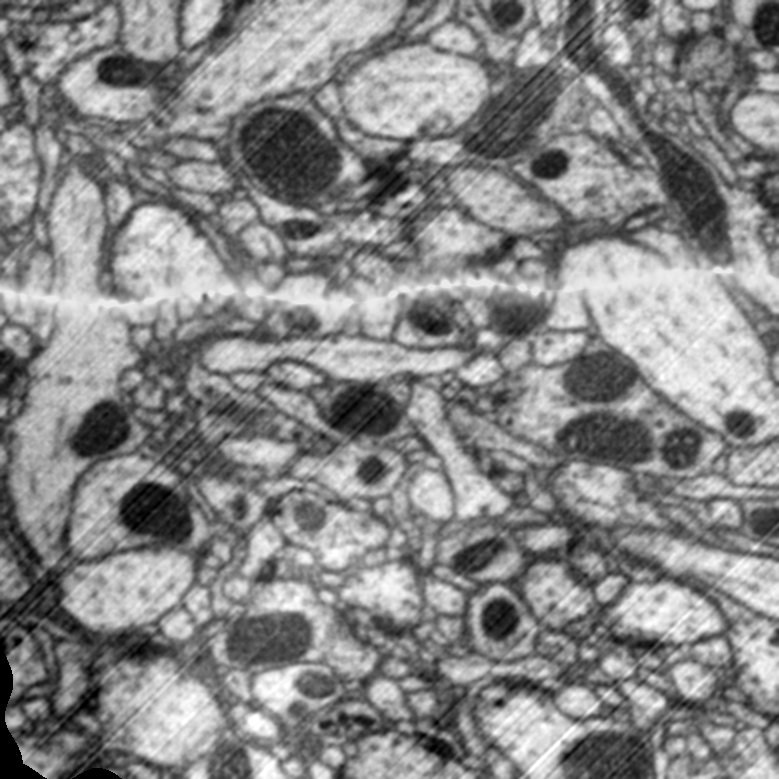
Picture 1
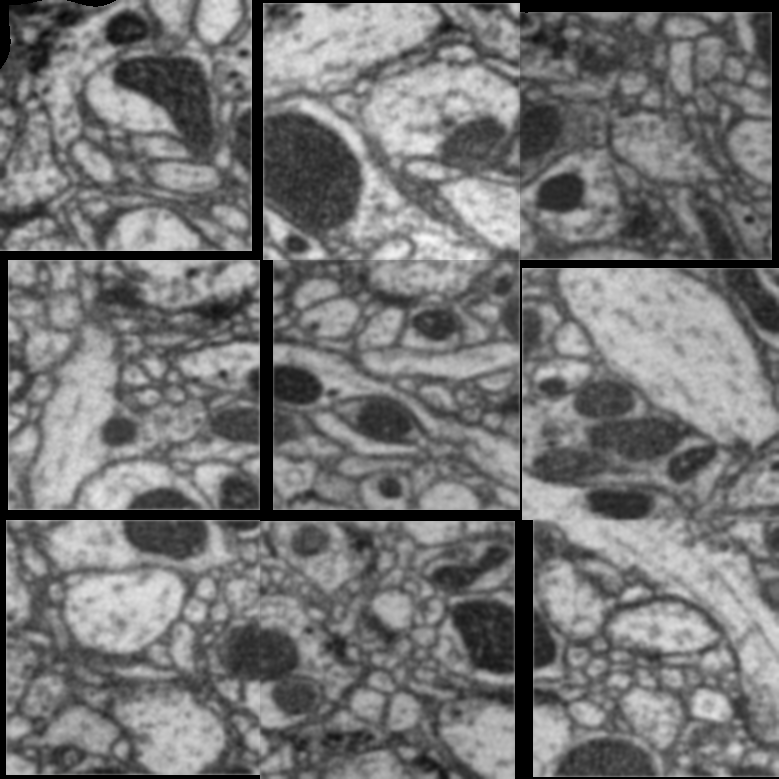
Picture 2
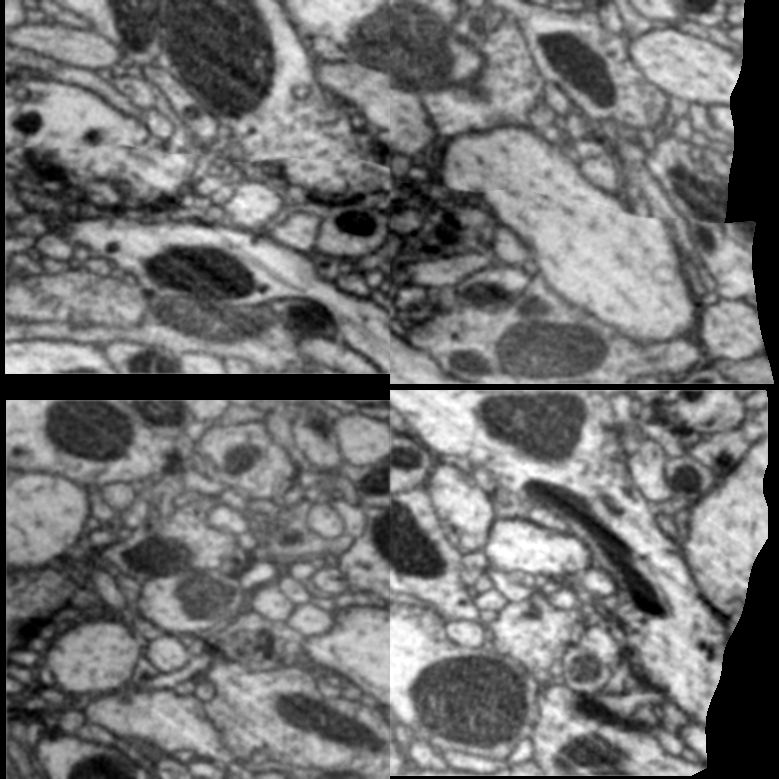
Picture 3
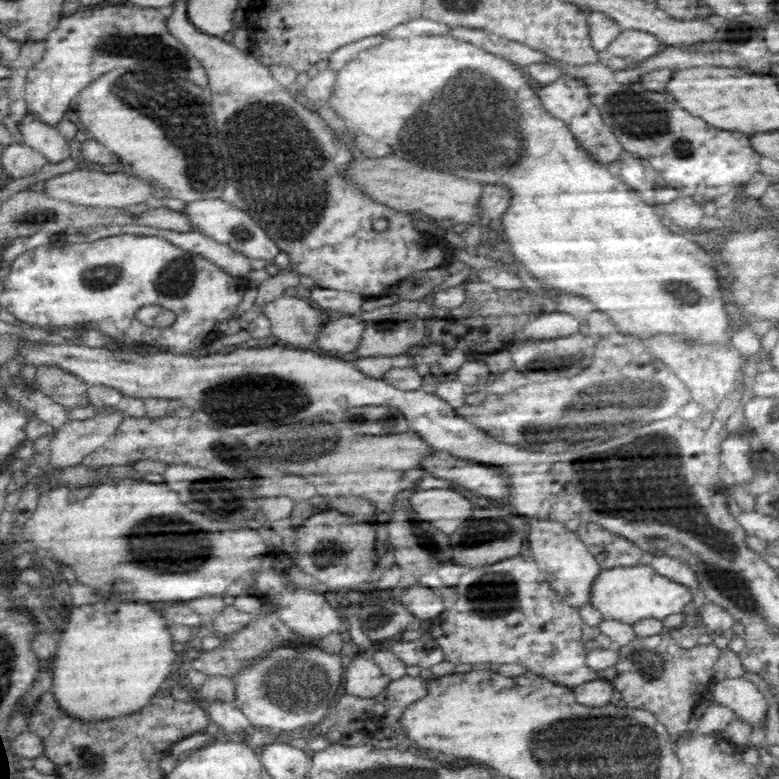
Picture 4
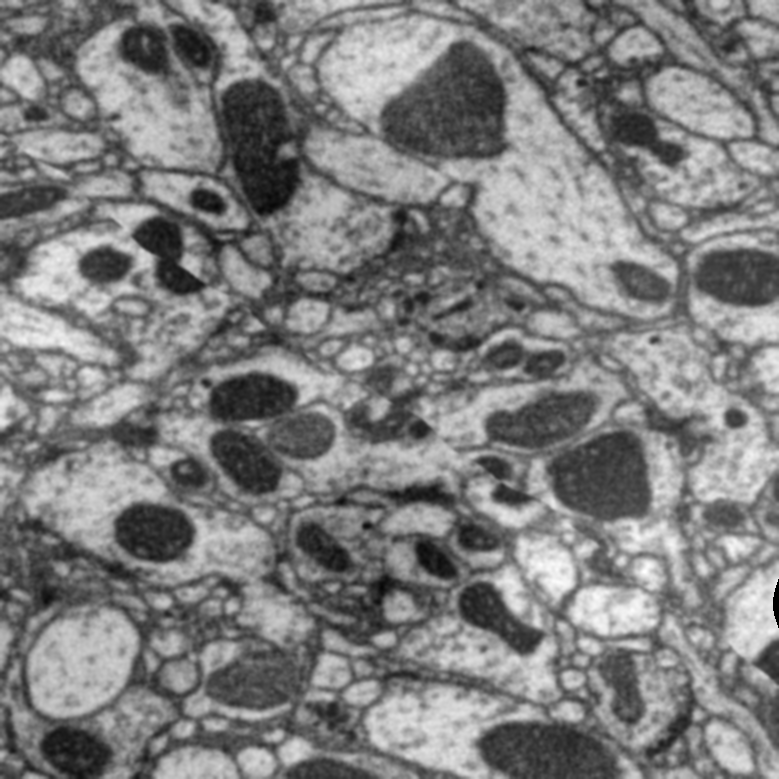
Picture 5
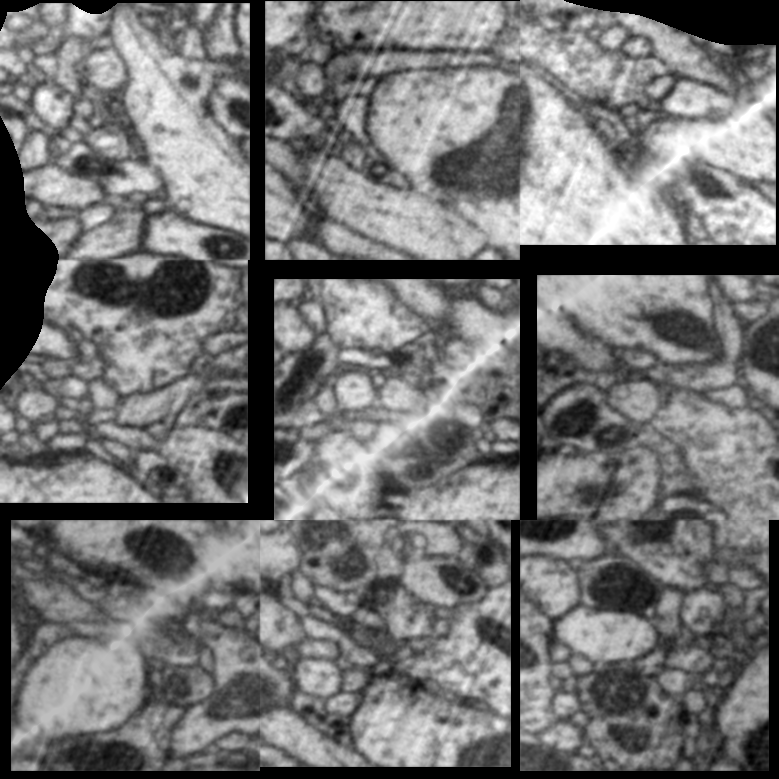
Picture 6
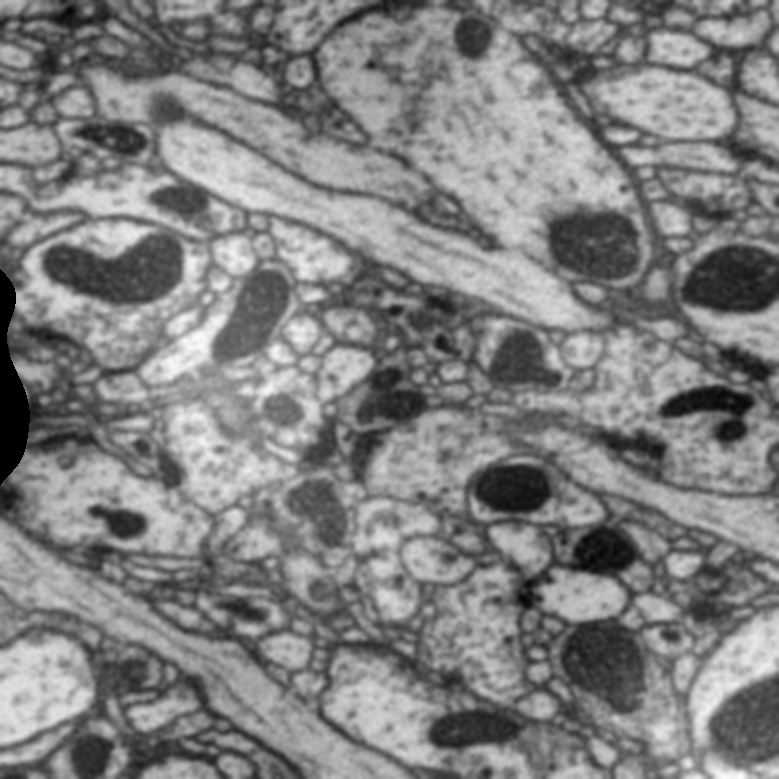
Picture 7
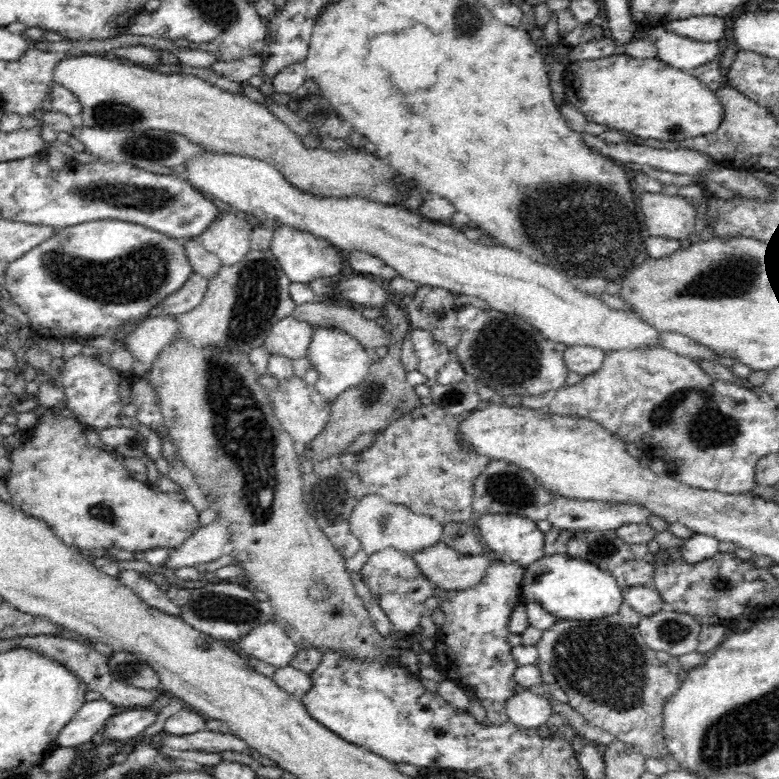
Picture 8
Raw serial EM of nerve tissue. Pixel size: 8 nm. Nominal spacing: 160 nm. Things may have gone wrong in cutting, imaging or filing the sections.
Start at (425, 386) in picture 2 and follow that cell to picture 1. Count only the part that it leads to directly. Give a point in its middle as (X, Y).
(476, 495)

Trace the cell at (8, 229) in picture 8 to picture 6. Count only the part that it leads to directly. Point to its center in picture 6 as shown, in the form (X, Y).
(125, 233)

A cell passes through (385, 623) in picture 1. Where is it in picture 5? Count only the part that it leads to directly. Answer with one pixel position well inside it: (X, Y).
(399, 606)

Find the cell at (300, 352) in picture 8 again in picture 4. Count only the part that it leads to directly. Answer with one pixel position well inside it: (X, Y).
(340, 338)

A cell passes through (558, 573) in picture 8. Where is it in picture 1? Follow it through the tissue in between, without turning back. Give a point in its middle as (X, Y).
(661, 611)

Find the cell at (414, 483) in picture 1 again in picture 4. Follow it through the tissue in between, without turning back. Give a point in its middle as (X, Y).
(445, 510)

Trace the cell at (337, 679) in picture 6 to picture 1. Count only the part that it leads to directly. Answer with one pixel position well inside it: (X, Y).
(385, 694)

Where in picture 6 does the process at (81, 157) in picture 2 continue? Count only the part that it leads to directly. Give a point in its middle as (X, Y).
(55, 106)

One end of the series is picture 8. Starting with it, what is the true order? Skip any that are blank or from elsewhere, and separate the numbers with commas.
8, 7, 6, 5, 4, 3, 2, 1

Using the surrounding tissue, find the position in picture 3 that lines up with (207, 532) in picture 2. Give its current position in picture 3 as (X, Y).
(133, 436)

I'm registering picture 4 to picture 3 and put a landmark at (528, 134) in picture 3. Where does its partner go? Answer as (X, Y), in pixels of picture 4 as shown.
(604, 192)

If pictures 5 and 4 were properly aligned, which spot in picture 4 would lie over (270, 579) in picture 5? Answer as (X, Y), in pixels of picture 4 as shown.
(283, 585)

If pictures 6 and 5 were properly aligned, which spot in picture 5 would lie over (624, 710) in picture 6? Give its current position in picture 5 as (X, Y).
(623, 683)

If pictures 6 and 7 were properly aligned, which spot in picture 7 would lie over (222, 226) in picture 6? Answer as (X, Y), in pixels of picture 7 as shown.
(200, 183)

